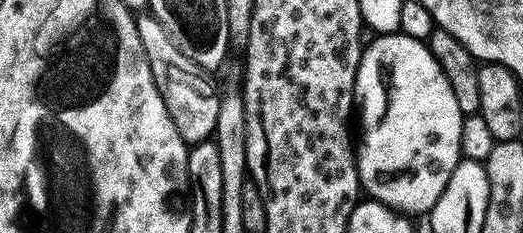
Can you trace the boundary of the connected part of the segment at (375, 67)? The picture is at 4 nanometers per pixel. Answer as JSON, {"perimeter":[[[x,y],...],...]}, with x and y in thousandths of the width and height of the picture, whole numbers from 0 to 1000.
{"perimeter":[[[767,137],[723,150],[709,197],[692,215],[692,249],[685,275],[681,433],[688,455],[688,485],[692,468],[692,622],[688,605],[688,635],[681,657],[685,682],[685,773],[690,807],[698,824],[702,811],[707,824],[702,833],[713,858],[730,867],[744,897],[759,897],[761,910],[778,923],[793,923],[792,914],[820,918],[822,897],[834,871],[834,854],[841,854],[841,837],[849,820],[864,734],[876,712],[878,687],[885,670],[881,639],[881,545],[887,489],[880,476],[880,459],[872,459],[872,408],[864,408],[864,373],[857,373],[857,339],[849,339],[849,305],[841,305],[837,262],[822,232],[820,206],[809,180],[786,159],[771,159]]]}

